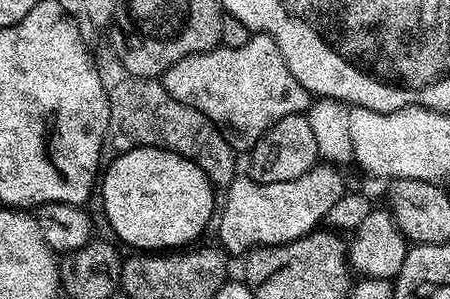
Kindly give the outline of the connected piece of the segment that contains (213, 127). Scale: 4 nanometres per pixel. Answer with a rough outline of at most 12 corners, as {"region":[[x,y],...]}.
{"region":[[160,78],[108,88],[105,147],[158,147],[214,188],[238,178],[226,132]]}

